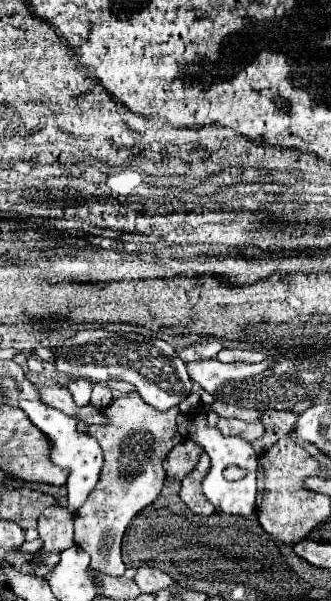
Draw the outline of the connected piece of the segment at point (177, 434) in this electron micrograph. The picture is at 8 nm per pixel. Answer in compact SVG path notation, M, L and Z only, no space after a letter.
M134 391L114 399L114 403L102 411L108 419L106 425L88 425L88 435L94 437L102 447L104 467L98 485L88 495L86 503L74 513L74 541L90 555L90 569L96 571L96 575L124 575L126 565L122 561L120 545L128 523L140 509L156 501L160 495L166 479L162 461L166 459L168 451L176 443L188 439L188 427L196 417L208 415L210 411L218 417L236 417L246 423L256 423L260 419L260 411L256 409L242 409L236 405L224 405L220 401L202 403L194 413L182 413L178 405L168 411L158 411L152 405L144 403Z

